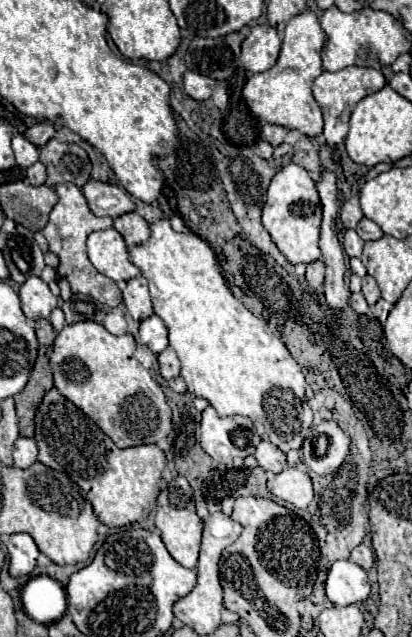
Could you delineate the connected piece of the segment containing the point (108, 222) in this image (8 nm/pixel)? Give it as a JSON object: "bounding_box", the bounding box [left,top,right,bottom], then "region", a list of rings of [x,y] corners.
{"bounding_box":[42,184,122,308],"region":[[[58,184],[56,186],[56,194],[58,194],[58,202],[50,212],[50,222],[46,224],[46,228],[42,230],[42,234],[48,240],[50,252],[54,252],[60,258],[60,268],[58,274],[68,278],[72,292],[74,294],[86,294],[92,296],[94,300],[98,300],[100,304],[114,308],[122,302],[122,292],[120,288],[106,276],[98,274],[98,270],[90,264],[88,256],[86,256],[86,238],[90,232],[94,230],[106,230],[112,226],[112,218],[98,218],[90,212],[84,194],[80,192],[78,186],[74,184]]]}

